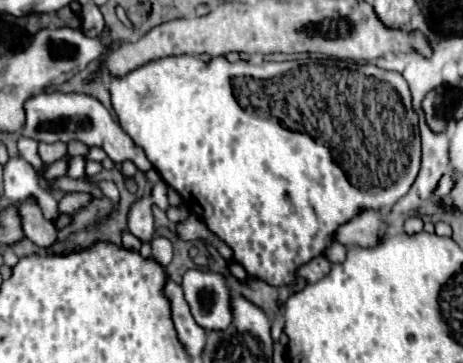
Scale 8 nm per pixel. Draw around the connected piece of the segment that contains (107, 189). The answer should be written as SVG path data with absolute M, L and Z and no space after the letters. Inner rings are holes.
M96 182L94 186L100 188L100 190L104 192L104 196L110 198L112 202L118 202L118 200L120 200L120 192L118 192L118 188L116 188L114 182Z

